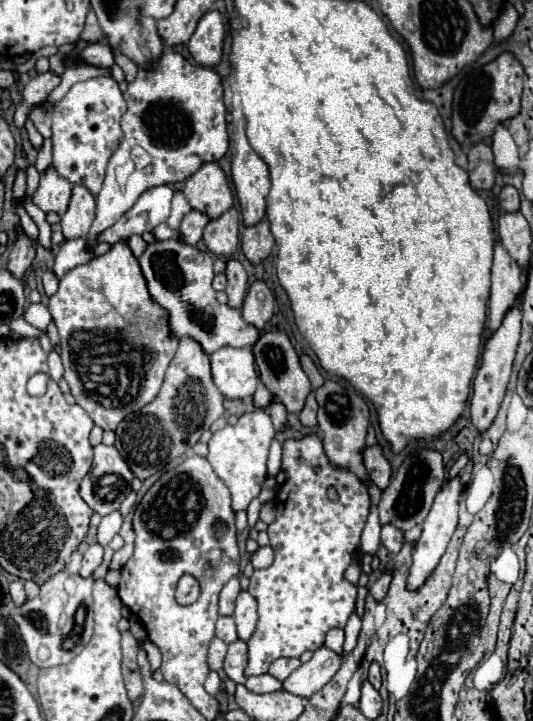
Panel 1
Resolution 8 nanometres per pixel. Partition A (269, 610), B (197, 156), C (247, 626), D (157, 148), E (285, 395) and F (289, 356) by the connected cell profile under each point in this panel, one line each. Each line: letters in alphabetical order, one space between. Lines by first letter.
A
B D
C
E F

